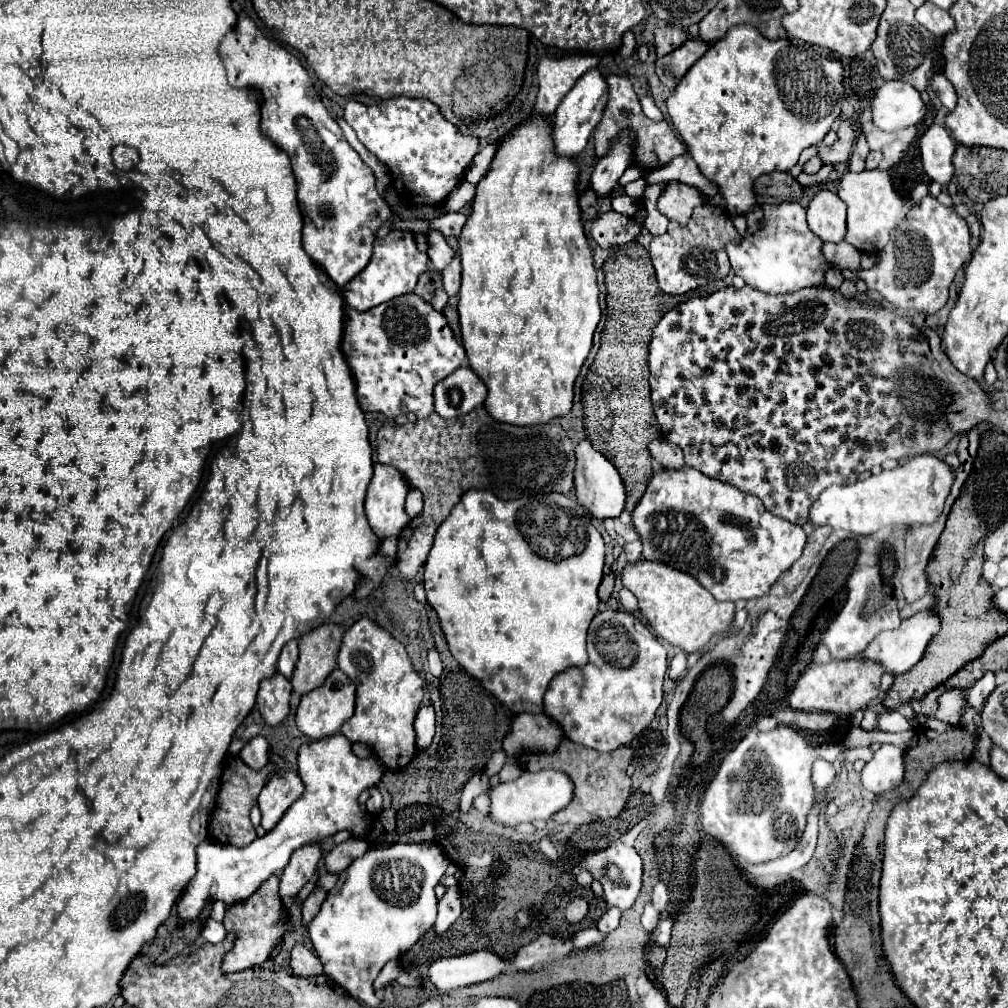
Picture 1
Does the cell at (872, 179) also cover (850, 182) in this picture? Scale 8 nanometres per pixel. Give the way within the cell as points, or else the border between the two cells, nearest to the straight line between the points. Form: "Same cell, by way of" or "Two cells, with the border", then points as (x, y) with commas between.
Same cell, by way of (861, 179)

